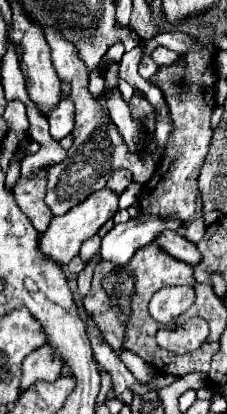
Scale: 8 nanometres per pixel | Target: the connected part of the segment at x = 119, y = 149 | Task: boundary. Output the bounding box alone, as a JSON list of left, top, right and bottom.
[44,27,156,217]

